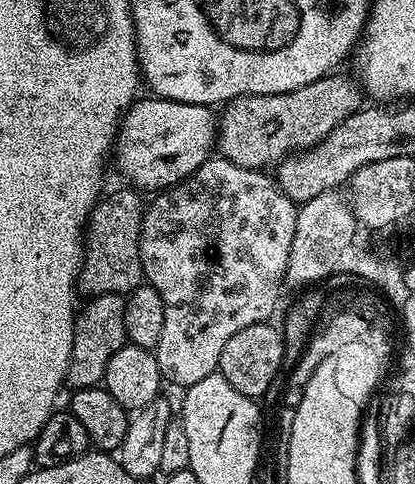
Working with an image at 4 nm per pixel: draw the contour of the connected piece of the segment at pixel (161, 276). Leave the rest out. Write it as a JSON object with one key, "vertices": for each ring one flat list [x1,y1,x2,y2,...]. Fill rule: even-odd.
{"vertices":[[210,157,205,160,203,165,199,165,199,169,195,169,193,175,188,175,187,178,182,179,180,183,177,183,173,187,167,187,164,191,154,194,152,196,153,204,150,202,145,209,145,216,141,219,141,240,139,241,139,253,141,254,141,264,143,265,143,273,147,280,148,286,154,287,159,293,159,297,163,297,163,305,165,306,165,316,163,317,163,337,159,337,159,345,155,348,155,354,157,356,157,364,161,370,162,376,166,380,169,379,173,383,178,383,181,389,195,385,195,381,203,381,203,377,214,374,219,368,219,357,223,353,223,345,227,345,227,341,231,341,231,337,235,337,235,333,239,333,239,329,247,329,247,325,255,325,256,323,264,323,270,318,269,314,277,307,277,298,281,295,281,285,286,282,285,270,288,267,288,258,291,252,291,241,295,236,295,223,296,215,298,211,298,204,291,202,287,197,287,193,283,193,281,186,276,183,272,174,266,173,261,169,247,169,246,167,240,167,235,165,231,161,222,159,220,157]]}

